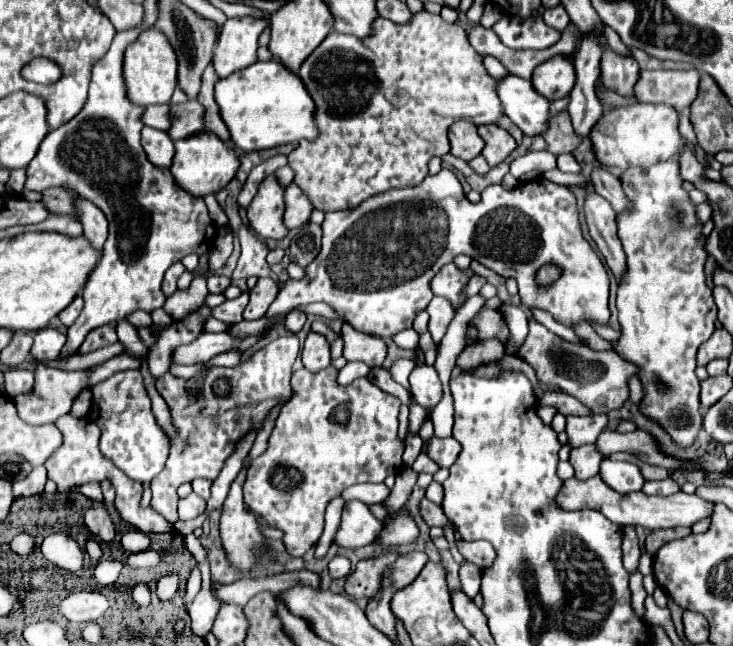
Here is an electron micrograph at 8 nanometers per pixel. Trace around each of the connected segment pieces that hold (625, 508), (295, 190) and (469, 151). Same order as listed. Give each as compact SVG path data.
M599 474L595 478L587 478L587 480L579 480L579 478L567 480L557 496L557 504L563 510L593 508L593 510L603 512L603 516L607 516L615 524L621 524L621 526L633 524L633 526L643 526L643 528L651 528L651 530L675 528L675 526L693 526L699 520L711 520L713 510L715 510L713 502L703 500L697 494L685 494L685 492L677 492L677 494L667 496L667 498L647 496L643 492L619 494L619 492L611 490L611 486L607 486L603 482L603 478L599 478Z
M289 184L285 188L285 202L287 202L287 210L285 210L285 226L291 230L291 228L299 228L303 224L309 222L309 216L311 216L311 202L307 200L307 196L299 190L299 186L295 184Z
M457 120L449 128L451 154L463 160L473 160L483 150L483 140L477 134L477 126L467 120Z

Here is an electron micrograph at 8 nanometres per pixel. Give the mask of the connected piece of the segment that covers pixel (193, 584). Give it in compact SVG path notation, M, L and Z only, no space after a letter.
M199 564L191 570L189 574L189 580L187 580L187 596L185 596L185 604L189 606L191 600L197 596L197 592L201 590L201 570L199 570Z

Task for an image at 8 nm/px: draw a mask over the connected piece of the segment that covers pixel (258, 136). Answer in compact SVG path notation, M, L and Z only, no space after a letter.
M275 60L255 62L235 74L229 74L227 78L217 80L215 102L225 126L229 128L233 144L243 152L299 142L301 138L315 138L317 134L313 122L315 104L307 88L295 72Z

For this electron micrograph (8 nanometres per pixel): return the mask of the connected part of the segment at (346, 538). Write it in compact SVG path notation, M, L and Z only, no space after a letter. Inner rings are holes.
M351 500L343 508L343 518L333 542L341 548L361 548L373 542L381 522L369 512L367 504Z

